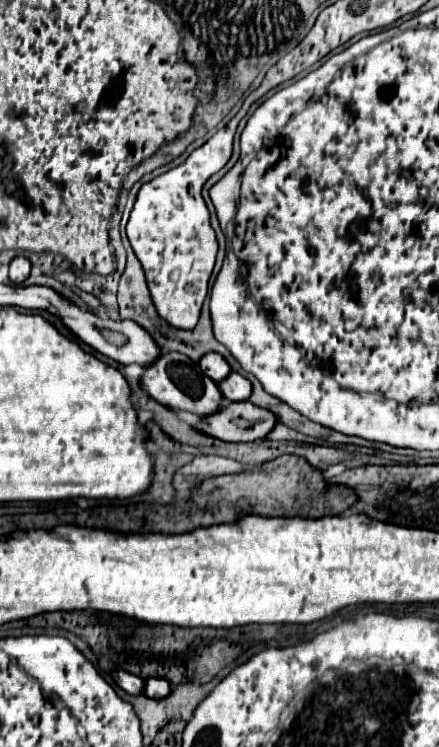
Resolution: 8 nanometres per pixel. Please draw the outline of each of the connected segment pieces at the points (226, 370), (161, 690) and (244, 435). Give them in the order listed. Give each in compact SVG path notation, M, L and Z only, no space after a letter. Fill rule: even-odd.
M215 352L205 354L205 356L199 360L199 366L201 366L201 370L203 370L209 378L213 378L215 382L221 382L223 378L227 378L227 376L231 374L231 368L229 368L227 360L225 360L221 354L215 354Z
M149 678L145 696L149 698L167 698L171 694L171 684L165 678Z
M231 402L217 414L205 418L205 424L199 424L199 430L215 434L225 442L253 442L265 438L275 426L277 416L271 410L259 408L251 402Z

